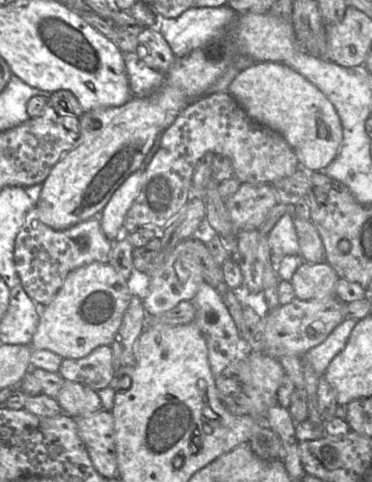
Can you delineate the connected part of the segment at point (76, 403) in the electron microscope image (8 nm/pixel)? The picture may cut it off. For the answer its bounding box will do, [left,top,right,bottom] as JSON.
[55,381,103,418]

